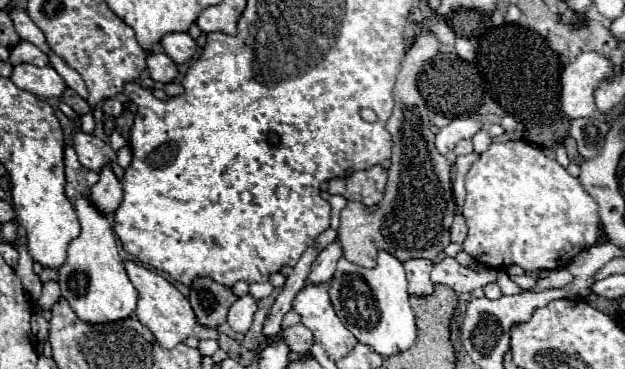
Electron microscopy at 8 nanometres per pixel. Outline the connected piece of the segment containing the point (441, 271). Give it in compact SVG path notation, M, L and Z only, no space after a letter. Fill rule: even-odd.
M445 257L443 261L433 265L431 281L449 285L455 293L469 293L477 287L485 287L487 283L495 283L497 271L495 269L483 269L481 273L475 273L467 267L461 267L453 257Z

